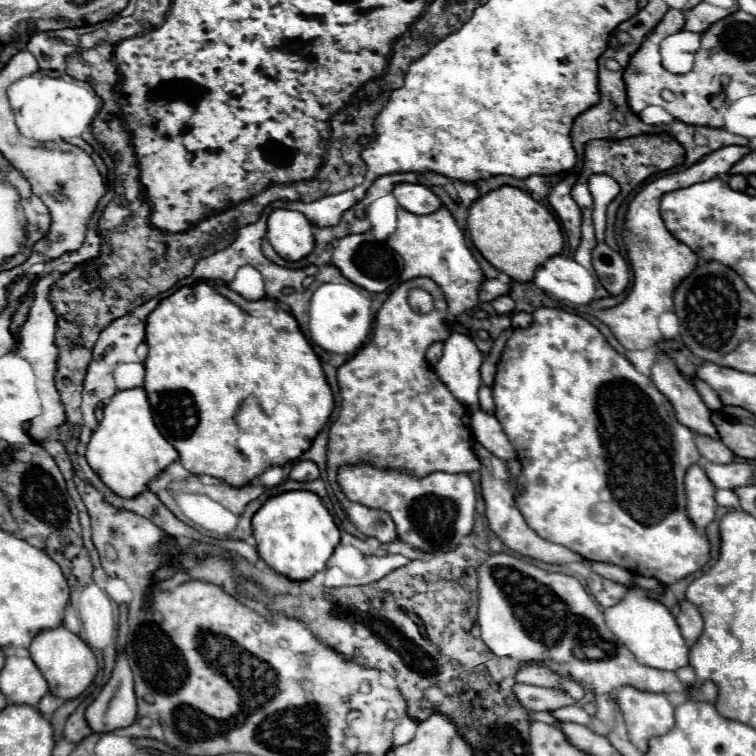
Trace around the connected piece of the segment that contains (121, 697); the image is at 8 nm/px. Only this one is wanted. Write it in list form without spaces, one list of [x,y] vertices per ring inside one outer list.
[[[124,651],[116,655],[116,665],[110,681],[102,687],[100,695],[86,707],[84,717],[94,733],[116,731],[136,721],[134,681]]]

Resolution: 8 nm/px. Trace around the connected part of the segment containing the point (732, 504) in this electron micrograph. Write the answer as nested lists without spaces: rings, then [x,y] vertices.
[[[718,489],[716,491],[716,503],[722,505],[722,507],[728,507],[728,509],[738,509],[738,497],[734,495],[732,489]]]

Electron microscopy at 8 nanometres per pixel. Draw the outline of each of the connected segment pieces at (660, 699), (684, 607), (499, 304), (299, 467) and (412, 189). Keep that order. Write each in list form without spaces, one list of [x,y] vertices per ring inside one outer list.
[[[620,687],[618,705],[624,713],[630,741],[646,753],[648,739],[666,735],[674,727],[674,707],[666,695],[640,691],[636,687]]]
[[[688,599],[678,601],[678,605],[680,605],[680,615],[676,617],[676,621],[680,625],[680,631],[682,631],[682,637],[684,637],[686,645],[692,647],[694,641],[702,633],[702,615]]]
[[[502,295],[502,297],[496,297],[496,299],[492,301],[492,307],[494,307],[498,313],[508,315],[508,313],[512,313],[512,311],[514,311],[514,301],[512,301],[512,297]]]
[[[298,461],[290,471],[290,479],[294,481],[312,481],[318,479],[318,467],[312,461]]]
[[[400,183],[394,187],[394,195],[396,195],[400,207],[404,207],[406,211],[416,213],[416,215],[428,215],[442,207],[442,201],[438,199],[438,195],[426,185]]]

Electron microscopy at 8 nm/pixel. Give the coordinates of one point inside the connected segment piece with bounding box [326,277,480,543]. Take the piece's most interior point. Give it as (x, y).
(395, 411)

